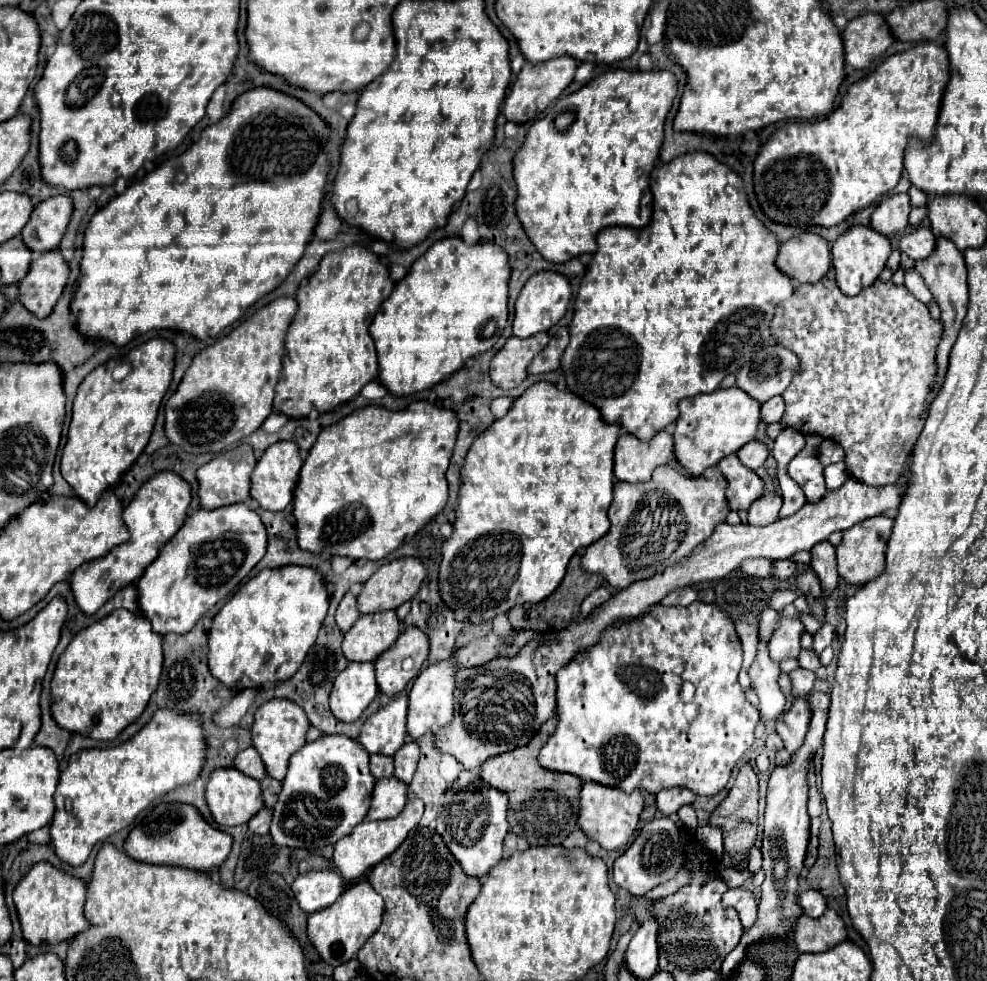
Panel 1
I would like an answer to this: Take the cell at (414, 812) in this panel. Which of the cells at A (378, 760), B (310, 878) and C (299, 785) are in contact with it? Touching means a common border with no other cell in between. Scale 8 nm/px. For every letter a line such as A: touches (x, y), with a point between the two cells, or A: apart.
A: apart
B: touches (341, 875)
C: touches (349, 833)

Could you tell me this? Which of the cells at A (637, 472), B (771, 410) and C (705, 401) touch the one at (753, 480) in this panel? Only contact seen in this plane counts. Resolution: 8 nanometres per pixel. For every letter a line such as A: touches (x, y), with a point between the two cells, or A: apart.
A: apart
B: apart
C: touches (725, 456)

